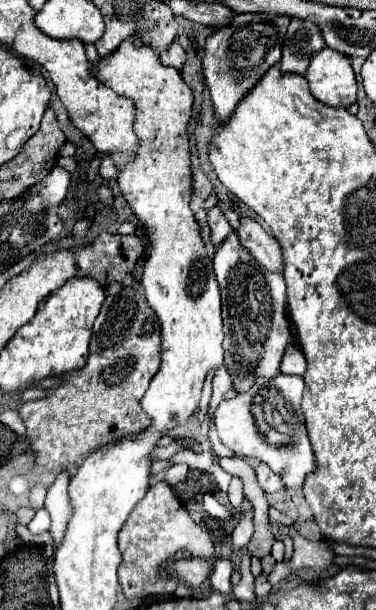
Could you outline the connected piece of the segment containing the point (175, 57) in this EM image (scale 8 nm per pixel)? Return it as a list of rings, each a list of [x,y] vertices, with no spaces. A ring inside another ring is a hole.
[[[174,41],[172,47],[160,51],[160,61],[162,61],[162,65],[170,65],[170,67],[174,67],[174,69],[180,69],[182,63],[186,61],[186,53],[184,53],[184,49],[180,47],[180,43]]]

